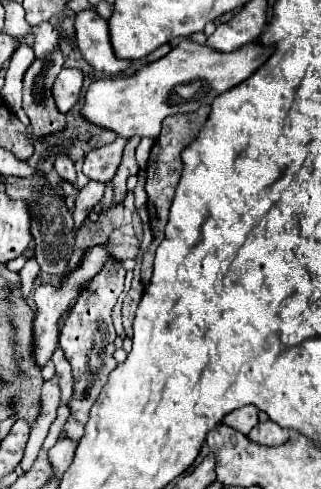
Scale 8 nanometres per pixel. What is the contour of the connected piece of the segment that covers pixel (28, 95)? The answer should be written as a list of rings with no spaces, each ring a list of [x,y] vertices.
[[[55,51],[47,59],[35,59],[23,77],[23,109],[31,119],[31,131],[37,137],[65,127],[65,115],[53,99],[53,81],[63,69],[63,55]]]

